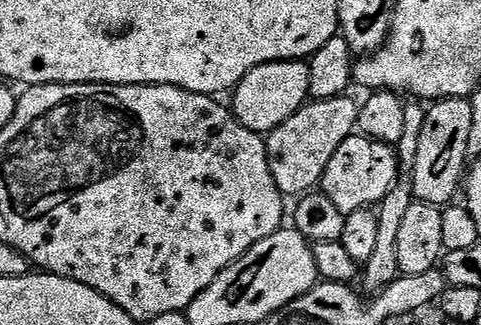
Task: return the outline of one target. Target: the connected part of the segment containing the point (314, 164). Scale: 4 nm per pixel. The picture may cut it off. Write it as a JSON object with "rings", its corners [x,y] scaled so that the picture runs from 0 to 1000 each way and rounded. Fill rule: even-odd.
{"rings":[[[728,295],[644,308],[559,412],[553,425],[557,505],[586,600],[628,603],[667,563],[674,517],[682,517],[682,492],[699,480],[699,455],[738,409],[744,329],[746,317],[734,314]]]}

